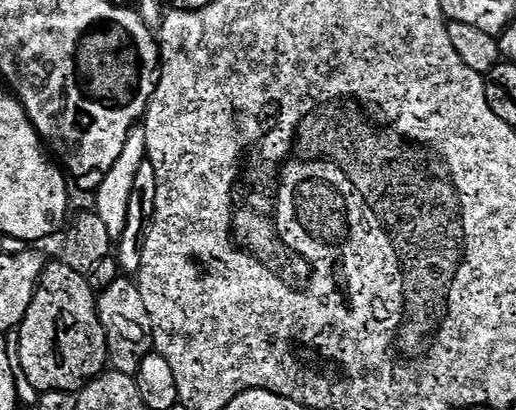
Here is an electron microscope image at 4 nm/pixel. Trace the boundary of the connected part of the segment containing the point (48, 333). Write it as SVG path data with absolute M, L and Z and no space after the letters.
M55 260L55 262L51 261L49 265L47 265L46 269L42 272L42 279L38 281L38 290L34 293L34 299L32 300L32 304L28 308L28 312L24 316L24 320L22 321L22 325L18 327L16 331L16 337L18 337L18 350L16 346L16 366L17 369L20 371L21 377L24 379L26 377L26 382L30 386L35 386L36 389L38 389L38 392L45 392L48 390L69 390L71 392L78 392L81 391L83 386L86 386L89 384L89 382L93 382L95 378L98 377L99 374L103 373L107 369L108 366L108 355L106 353L106 337L104 336L104 328L100 324L100 320L98 319L98 303L96 301L96 291L90 287L90 279L87 277L87 275L81 274L80 272L76 272L72 268L68 268L68 264L66 262L63 262L61 260Z

